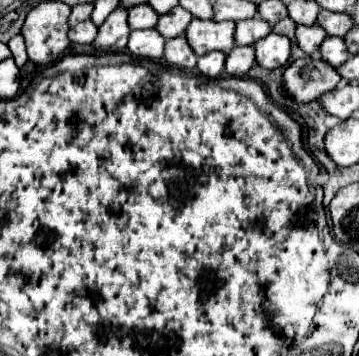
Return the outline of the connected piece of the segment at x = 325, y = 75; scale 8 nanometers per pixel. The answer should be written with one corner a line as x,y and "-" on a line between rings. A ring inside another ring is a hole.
314,57
298,59
292,65
288,65
284,71
286,91
296,101
302,101
302,103
314,101
324,91
336,89
336,85
340,81
342,81
342,77
330,63
326,63
322,59
314,59

